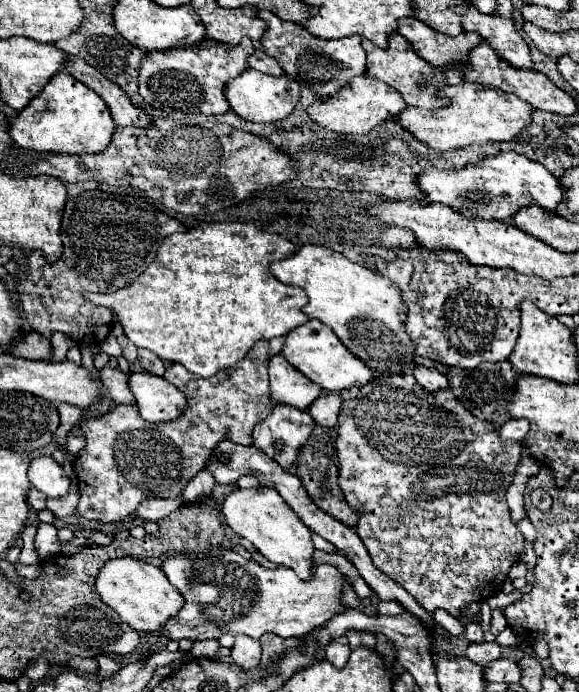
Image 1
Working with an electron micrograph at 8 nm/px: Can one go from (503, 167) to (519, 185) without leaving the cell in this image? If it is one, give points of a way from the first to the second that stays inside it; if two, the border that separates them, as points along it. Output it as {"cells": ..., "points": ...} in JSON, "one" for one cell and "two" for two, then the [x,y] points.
{"cells":"one","points":[[511,176]]}

